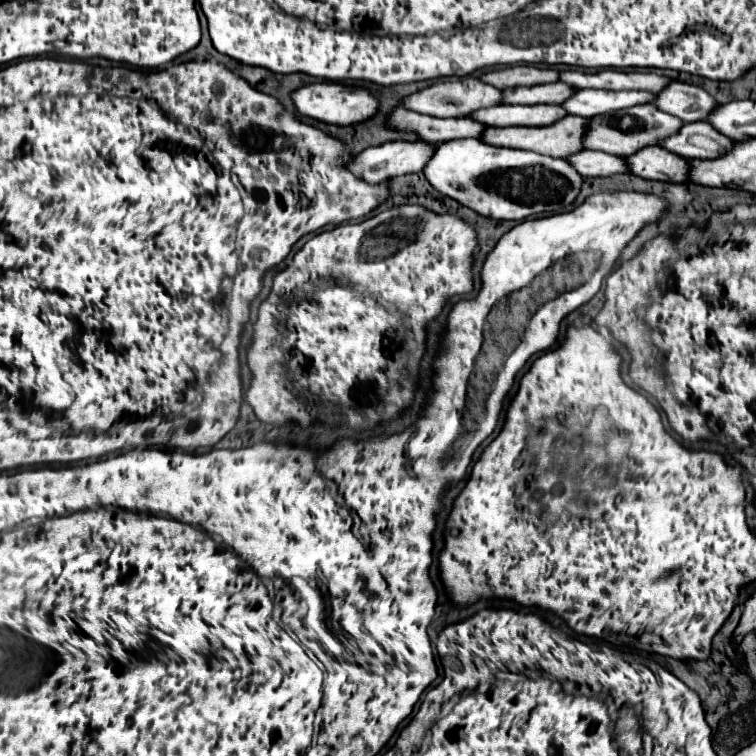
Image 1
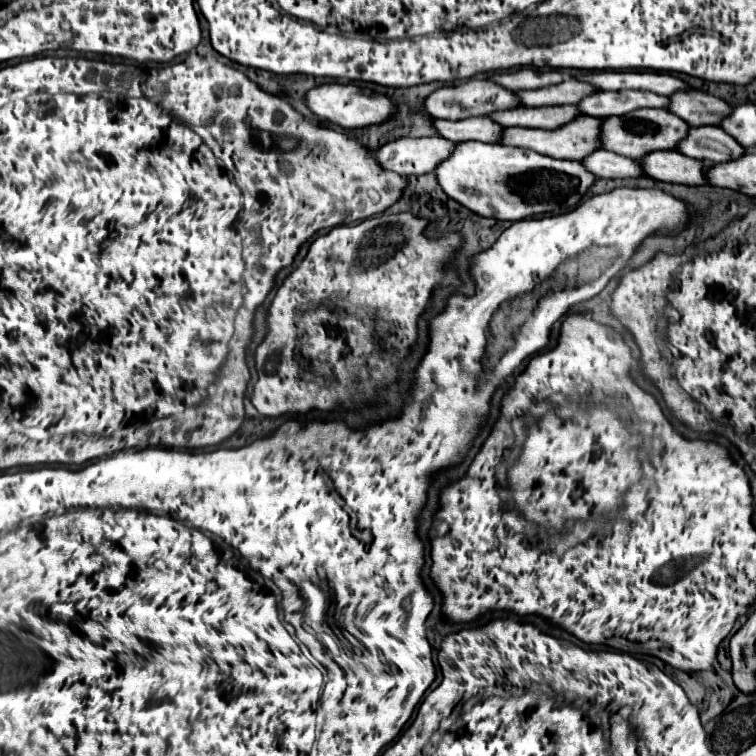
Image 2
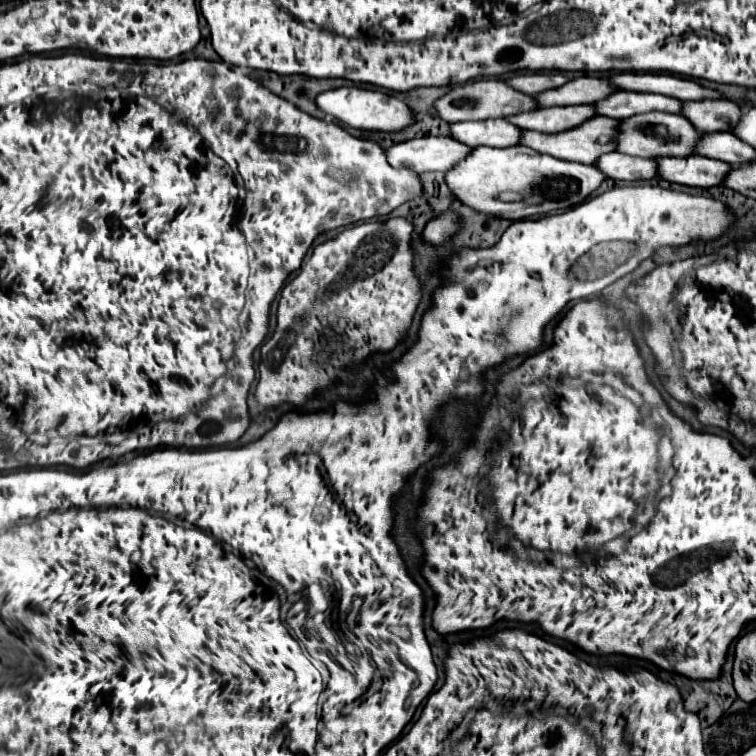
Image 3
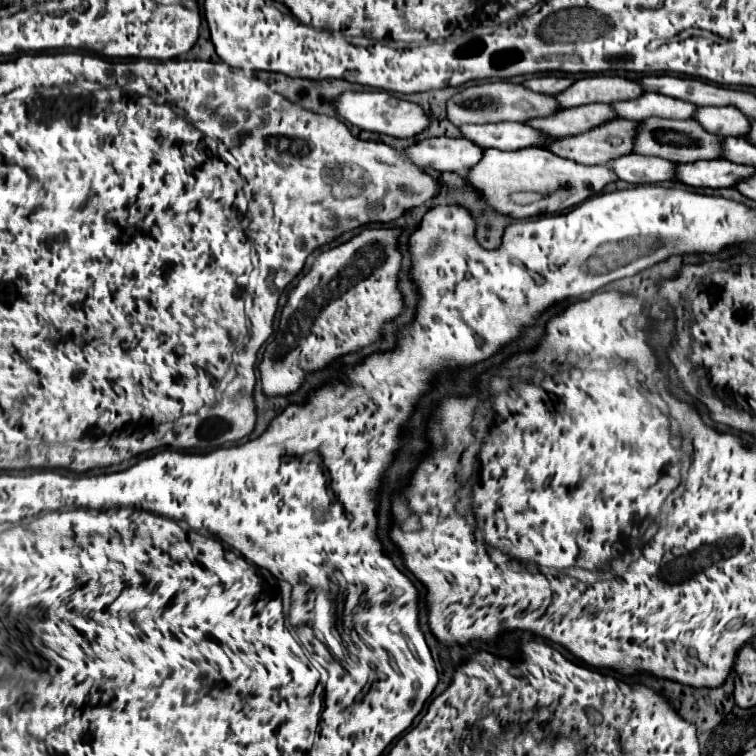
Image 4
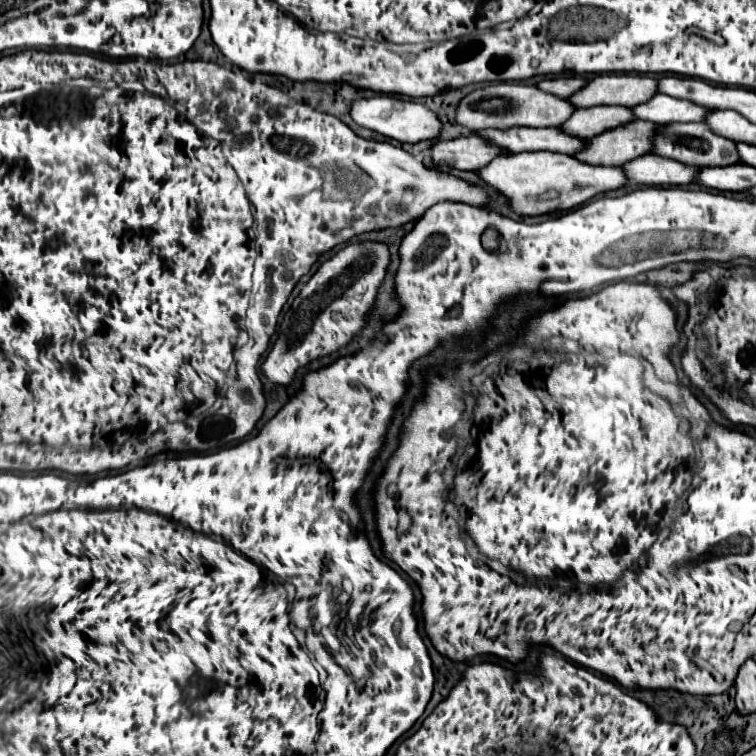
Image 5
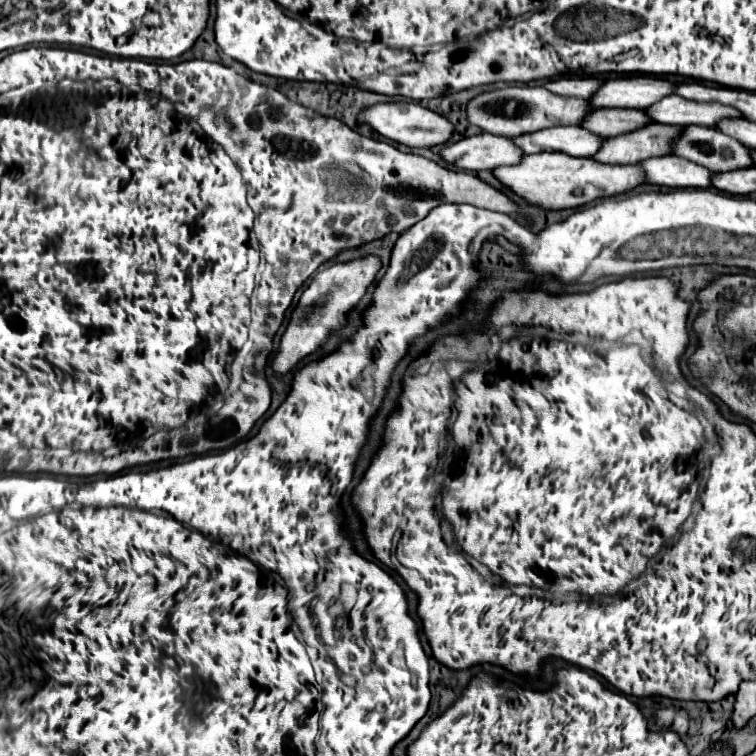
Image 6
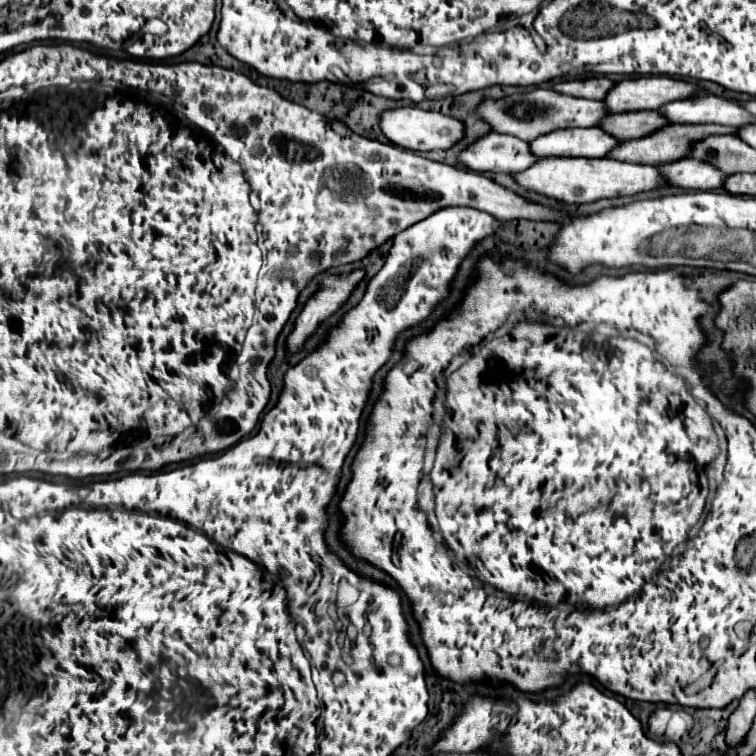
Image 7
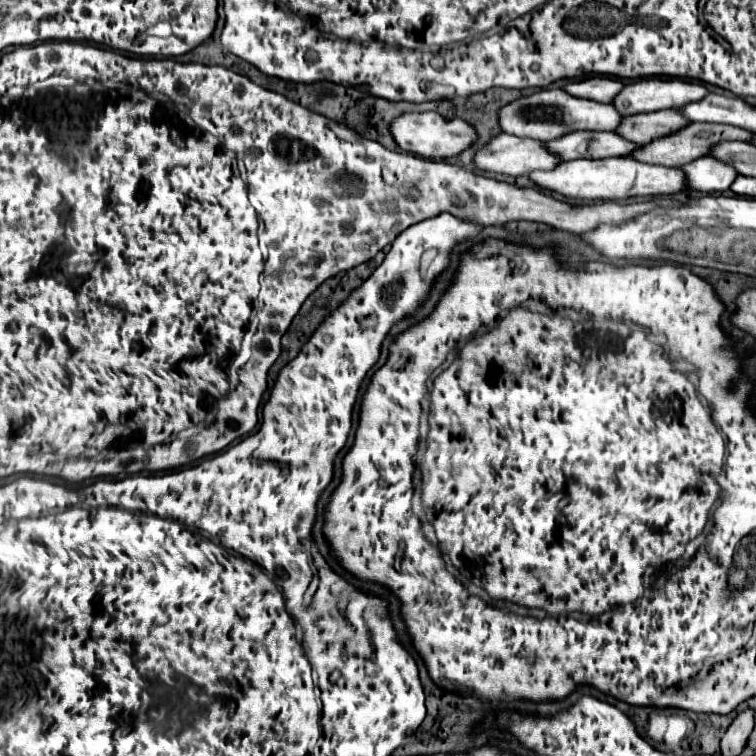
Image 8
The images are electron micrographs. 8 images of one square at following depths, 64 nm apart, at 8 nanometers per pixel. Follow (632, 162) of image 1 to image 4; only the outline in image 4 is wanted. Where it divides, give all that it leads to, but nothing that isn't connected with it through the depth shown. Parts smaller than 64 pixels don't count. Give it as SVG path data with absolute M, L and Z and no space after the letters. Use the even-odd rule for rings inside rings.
M696 160L674 164L678 182L692 188L732 188L734 182L752 174L752 166L740 166L728 160Z

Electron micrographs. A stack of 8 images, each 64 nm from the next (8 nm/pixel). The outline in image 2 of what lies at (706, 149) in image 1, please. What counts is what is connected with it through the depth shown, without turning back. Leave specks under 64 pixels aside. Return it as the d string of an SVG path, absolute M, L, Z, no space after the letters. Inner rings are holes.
M692 126L688 134L680 140L676 150L706 164L728 162L744 154L744 148L720 126Z

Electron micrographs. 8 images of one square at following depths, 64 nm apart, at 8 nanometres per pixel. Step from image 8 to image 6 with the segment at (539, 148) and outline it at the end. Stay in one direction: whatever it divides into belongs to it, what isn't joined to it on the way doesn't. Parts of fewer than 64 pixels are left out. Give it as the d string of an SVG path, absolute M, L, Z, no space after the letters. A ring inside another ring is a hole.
M482 132L472 138L462 138L456 144L442 146L440 158L446 164L456 164L460 170L478 172L492 170L502 164L520 162L522 150L516 148L508 138Z

